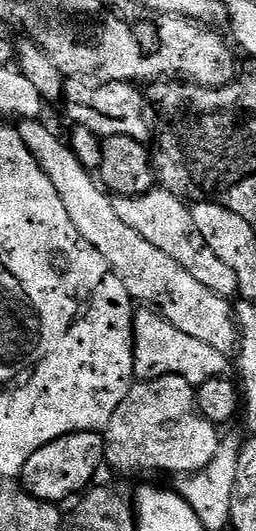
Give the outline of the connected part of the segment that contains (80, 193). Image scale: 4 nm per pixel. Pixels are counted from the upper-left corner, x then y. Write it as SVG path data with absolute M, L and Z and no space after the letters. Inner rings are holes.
M39 119L20 120L17 130L41 171L49 177L49 183L53 183L57 195L61 195L61 204L65 206L65 212L73 227L77 227L81 239L85 239L85 243L89 243L89 247L97 250L101 259L109 263L113 275L125 283L125 291L129 291L132 302L154 309L159 316L173 323L177 331L185 331L185 335L193 335L193 339L201 339L201 343L209 343L209 347L217 347L217 351L230 354L240 340L240 328L232 302L209 291L209 287L193 279L193 275L189 275L177 259L169 259L169 255L153 247L149 239L141 239L133 227L121 223L112 198L93 176L92 170L90 173L79 162L78 155L43 123Z

